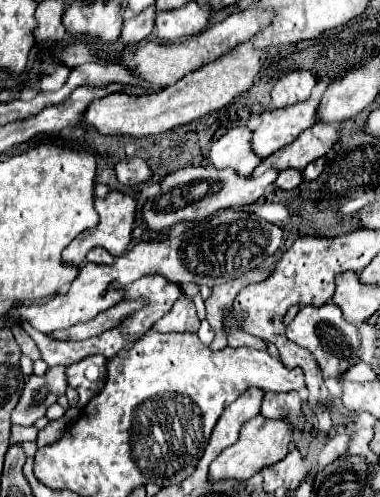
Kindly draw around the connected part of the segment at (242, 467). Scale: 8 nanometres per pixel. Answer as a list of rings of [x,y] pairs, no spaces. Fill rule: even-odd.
[[[255,415],[253,419],[245,421],[245,425],[241,427],[237,443],[223,449],[221,455],[211,463],[209,479],[213,479],[213,481],[221,481],[221,479],[243,481],[245,479],[247,481],[251,475],[259,473],[265,465],[273,465],[273,463],[281,461],[285,457],[285,453],[289,451],[289,445],[293,443],[293,435],[295,435],[295,429],[285,419],[275,421],[275,419],[265,419],[263,415]]]

